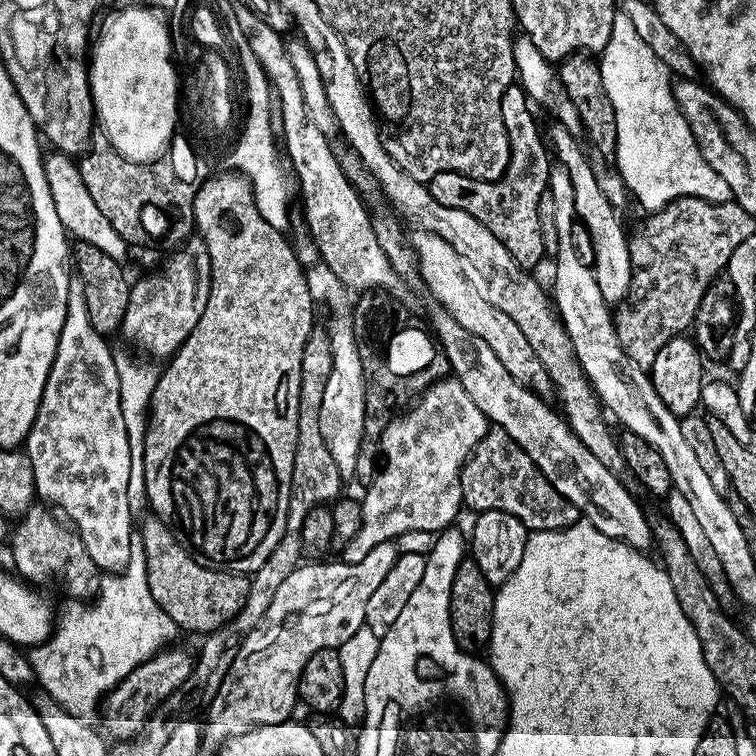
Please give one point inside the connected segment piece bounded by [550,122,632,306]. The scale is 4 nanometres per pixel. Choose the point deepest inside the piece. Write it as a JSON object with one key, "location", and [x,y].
{"location":[600,218]}

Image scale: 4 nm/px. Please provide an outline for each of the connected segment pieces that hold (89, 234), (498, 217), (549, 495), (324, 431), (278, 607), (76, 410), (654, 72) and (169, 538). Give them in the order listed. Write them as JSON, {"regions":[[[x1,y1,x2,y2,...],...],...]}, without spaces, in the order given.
{"regions":[[[52,150,49,153,44,156,44,173,48,179,50,198,54,198,54,210,58,210,58,218,62,222,64,231,79,243,98,246,102,254,110,254,110,258,123,261,124,255,130,252,130,246,122,238,122,234,118,234,118,230,110,226,106,214,102,214,98,206,94,206,94,198,90,198,90,190,86,190,82,182,77,161,63,152]],[[512,83,502,94,502,118,509,134,510,154,509,166,500,180,472,180,457,172,443,172,427,181,430,194,434,194,437,202,442,202,442,206,454,206,454,210,466,210,466,214,478,218,478,222,510,250,512,257,529,270,545,259,538,202,542,192,548,190,550,171,550,148,545,137,544,140,540,137,531,107,530,97,519,83]],[[492,426,487,434,478,442,476,451,469,456,460,471,463,507,473,508,473,513,479,514,490,510,502,510,506,514,514,514,529,530,534,532,549,532,562,530,581,519,579,510,569,502,538,470,536,463,506,434,506,430]],[[323,266,309,267,306,275,313,301,325,300,329,310,332,311,332,321,327,321,326,324,332,351,332,369,322,397,322,414,318,414,318,426,322,438,326,438,326,447,334,457,334,463,338,466,341,477,352,478,356,475,358,450,362,446,366,418,366,394,364,393,366,381,360,361,360,351,356,345,356,335,352,329,353,305,350,300,348,304,349,289,341,284,330,269]],[[389,542,374,546,362,562,316,562,308,566,312,568,298,566,293,570,291,583,296,589,289,596,283,591,274,594,270,610,242,642,238,658,234,658,218,694,206,709,208,725,203,725,203,739,223,742,251,728,289,719,292,707,298,704,300,674,306,662,318,650,339,649,346,638,354,638,357,630,365,627,366,602,390,574,397,555,397,545]],[[69,279,66,322,38,402,38,412,28,431,26,451,30,466,34,466,37,497,45,505,63,513,82,542,86,542,86,550,90,558,94,558,97,569,105,573,122,573,129,562,130,536,134,531,132,504,128,501,128,487,134,480,134,473,130,470,130,438,126,438,126,422,122,418,116,356,104,340,107,339,101,332,90,326,80,281]],[[618,14,614,18,614,26,610,26,610,42,606,42,603,52,599,53,598,63,602,74,602,86,606,86,606,94,614,106,617,122,617,146,614,155,614,168,625,189,645,208,645,213,661,212,669,204,683,196,693,196,703,200,713,200,715,204,732,199,730,186,726,186,726,178,719,176,702,158,700,148,696,144,694,134,680,112,672,93,673,77,668,67,638,38,630,18]],[[149,518,138,531,145,550,146,582,155,602,176,623,177,629,207,634,230,622,240,612,248,593,249,577,242,572,221,572,197,564,161,520]]]}

